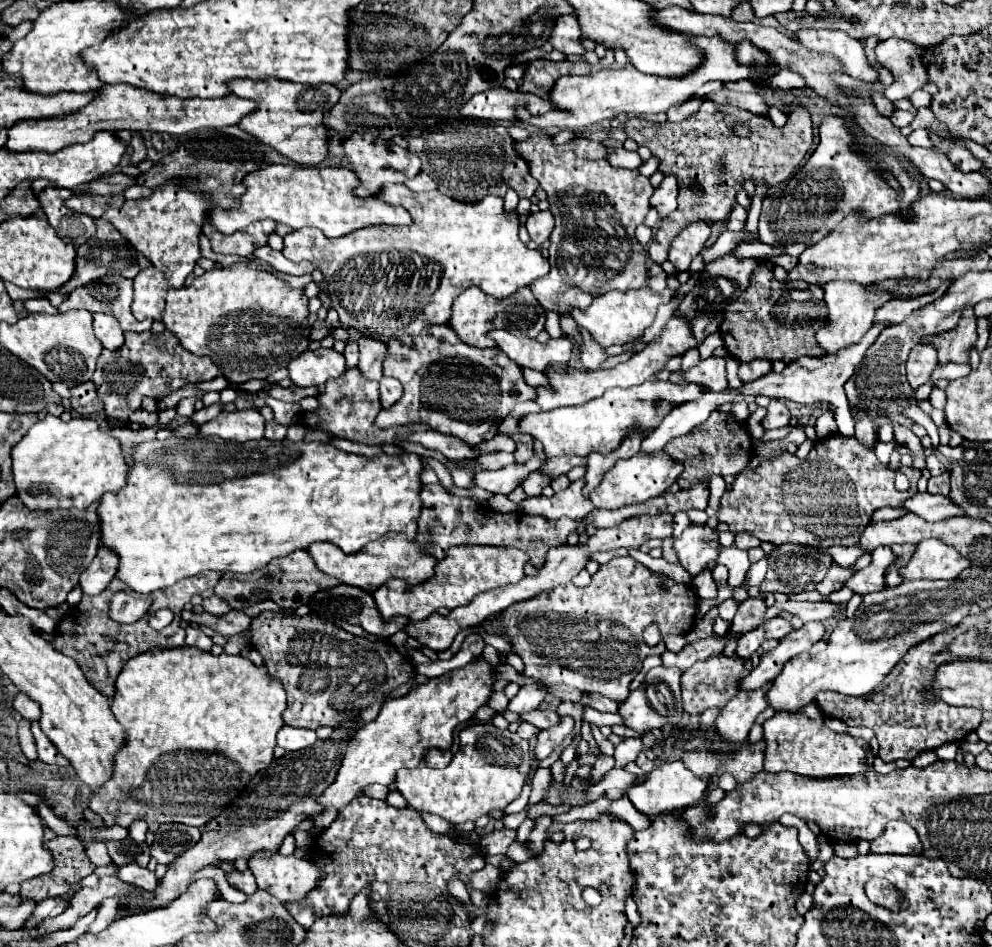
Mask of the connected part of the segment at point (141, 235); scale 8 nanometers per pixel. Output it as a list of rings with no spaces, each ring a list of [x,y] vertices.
[[[167,182],[159,186],[149,198],[141,200],[125,200],[119,210],[105,208],[105,218],[121,232],[123,238],[131,242],[131,246],[141,252],[155,268],[161,268],[169,280],[169,286],[181,288],[187,274],[193,272],[201,252],[199,252],[199,234],[201,226],[207,220],[207,212],[211,210],[211,202],[177,182]]]

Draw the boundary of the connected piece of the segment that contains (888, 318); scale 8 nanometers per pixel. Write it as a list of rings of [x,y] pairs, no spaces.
[[[943,284],[937,292],[929,294],[929,296],[921,296],[921,298],[895,298],[887,304],[883,304],[877,312],[875,312],[875,324],[881,324],[881,322],[889,322],[891,326],[893,324],[899,324],[903,322],[913,310],[937,300],[943,292],[947,290],[947,284]]]

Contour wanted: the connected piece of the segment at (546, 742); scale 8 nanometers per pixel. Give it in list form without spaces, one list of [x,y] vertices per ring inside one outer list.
[[[565,716],[561,718],[561,724],[559,726],[553,726],[553,728],[547,728],[547,730],[541,730],[537,734],[537,746],[535,746],[535,760],[545,760],[547,758],[547,750],[557,750],[563,740],[575,732],[575,720],[571,716]]]

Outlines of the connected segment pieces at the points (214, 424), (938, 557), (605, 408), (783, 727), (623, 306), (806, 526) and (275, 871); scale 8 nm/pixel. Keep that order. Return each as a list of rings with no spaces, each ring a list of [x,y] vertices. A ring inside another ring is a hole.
[[[237,410],[237,412],[221,412],[219,418],[205,422],[199,426],[203,434],[215,434],[231,442],[247,442],[261,440],[265,430],[265,420],[257,410]]]
[[[923,540],[899,574],[903,580],[953,580],[967,566],[969,560],[951,546],[937,540]]]
[[[649,380],[641,386],[605,390],[603,396],[583,406],[567,406],[565,410],[549,410],[549,414],[541,414],[541,412],[527,414],[521,418],[519,428],[523,434],[529,434],[531,438],[543,444],[547,458],[553,458],[553,456],[581,456],[583,458],[583,456],[589,456],[591,452],[609,454],[621,444],[621,440],[635,426],[641,426],[645,428],[645,432],[651,432],[675,404],[695,400],[697,396],[699,396],[697,384],[675,386],[663,380]],[[657,400],[661,402],[655,408]]]
[[[817,704],[805,706],[805,710],[793,714],[775,714],[763,724],[765,740],[765,772],[795,772],[811,778],[829,776],[849,776],[873,770],[873,752],[865,740],[853,738],[849,734],[837,734],[829,730],[823,722],[823,714]]]
[[[641,288],[641,290],[627,290],[627,292],[621,292],[621,290],[611,290],[611,292],[605,292],[597,298],[593,298],[591,306],[587,310],[579,310],[579,308],[573,308],[571,310],[571,316],[573,320],[583,326],[603,348],[609,348],[611,344],[625,344],[625,342],[631,342],[635,338],[639,338],[643,334],[643,330],[653,322],[655,318],[655,312],[657,312],[657,306],[659,304],[665,304],[671,300],[675,292],[665,288],[663,292],[655,292],[651,288]]]
[[[841,434],[833,436],[831,440],[817,442],[817,450],[811,450],[807,460],[799,460],[795,454],[787,454],[777,462],[761,462],[757,468],[745,468],[737,476],[755,478],[755,496],[745,498],[745,520],[733,522],[731,532],[747,532],[757,536],[759,540],[767,540],[773,544],[809,544],[809,546],[855,546],[865,530],[865,526],[871,522],[871,514],[875,508],[881,506],[899,506],[905,498],[913,496],[917,492],[917,480],[921,476],[921,470],[917,468],[905,468],[901,466],[901,472],[909,478],[909,490],[899,492],[893,484],[893,472],[889,466],[881,464],[871,448],[865,448],[855,438],[845,438]]]
[[[279,852],[269,858],[251,858],[249,870],[257,880],[257,886],[271,892],[281,902],[301,900],[315,888],[317,878],[321,878],[321,870],[317,870],[311,860],[297,858],[295,854],[283,856]]]

